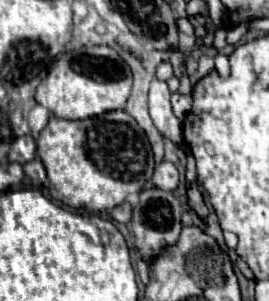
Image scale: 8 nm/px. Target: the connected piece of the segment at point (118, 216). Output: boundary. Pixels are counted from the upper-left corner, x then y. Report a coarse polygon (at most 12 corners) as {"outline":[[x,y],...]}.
{"outline":[[122,203],[110,215],[118,223],[130,223],[132,207]]}

